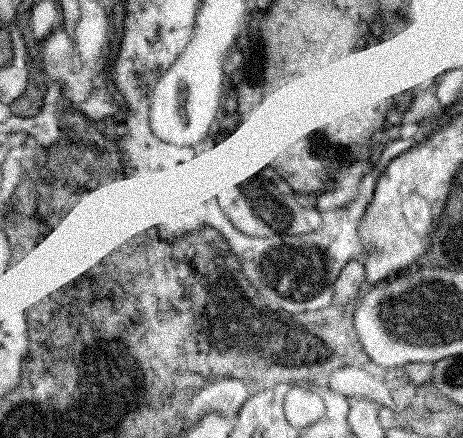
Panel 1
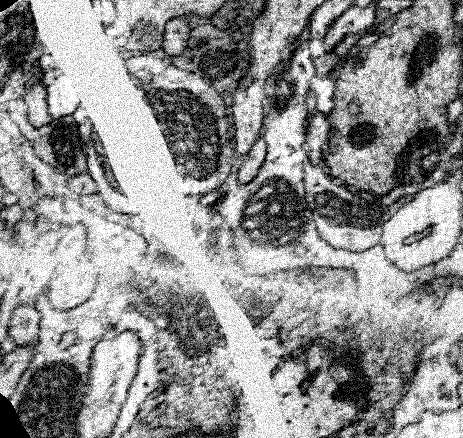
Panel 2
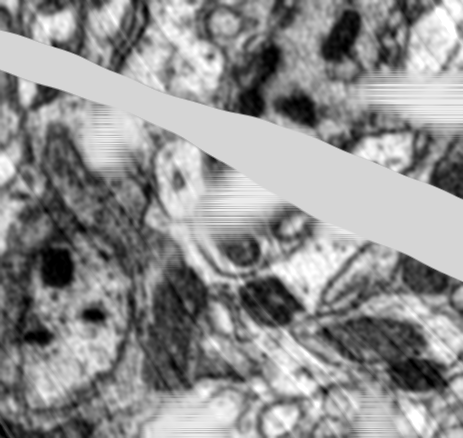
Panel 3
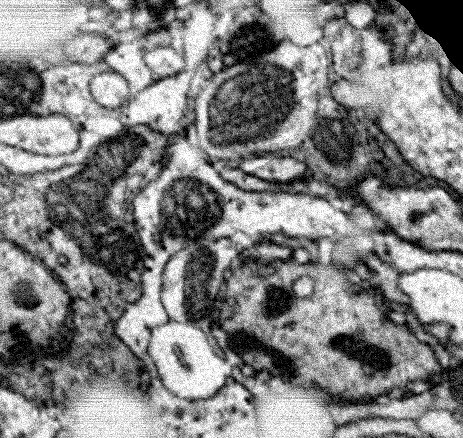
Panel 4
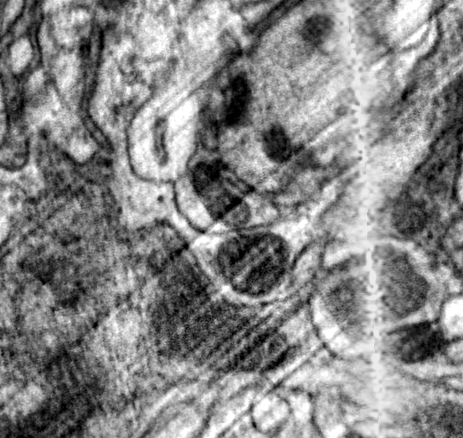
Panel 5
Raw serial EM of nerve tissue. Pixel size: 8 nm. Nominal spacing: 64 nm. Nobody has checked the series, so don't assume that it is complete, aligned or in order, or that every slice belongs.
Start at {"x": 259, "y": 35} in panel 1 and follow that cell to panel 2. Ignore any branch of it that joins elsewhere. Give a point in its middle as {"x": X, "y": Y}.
{"x": 399, "y": 84}

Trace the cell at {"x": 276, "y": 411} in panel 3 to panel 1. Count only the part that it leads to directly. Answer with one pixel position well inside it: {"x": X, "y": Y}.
{"x": 304, "y": 408}

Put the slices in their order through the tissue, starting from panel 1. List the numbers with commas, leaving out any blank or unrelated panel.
1, 5, 2, 4, 3

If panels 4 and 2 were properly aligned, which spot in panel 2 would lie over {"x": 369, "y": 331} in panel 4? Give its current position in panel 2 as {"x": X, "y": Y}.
{"x": 401, "y": 52}

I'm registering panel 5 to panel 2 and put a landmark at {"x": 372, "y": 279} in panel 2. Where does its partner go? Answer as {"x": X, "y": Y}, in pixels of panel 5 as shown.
{"x": 148, "y": 208}

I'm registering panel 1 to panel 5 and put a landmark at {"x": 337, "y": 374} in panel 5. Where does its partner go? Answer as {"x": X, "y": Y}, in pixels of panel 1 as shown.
{"x": 373, "y": 378}

